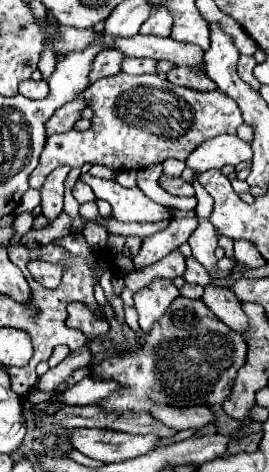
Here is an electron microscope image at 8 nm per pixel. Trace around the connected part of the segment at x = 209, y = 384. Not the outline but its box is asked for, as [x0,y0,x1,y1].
[92,296,246,414]

